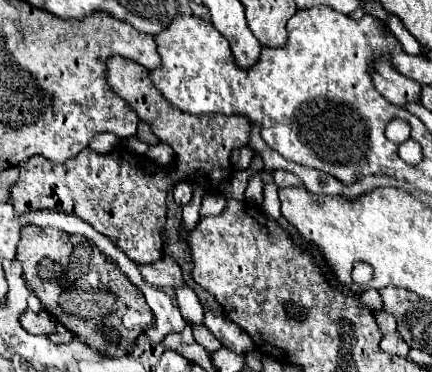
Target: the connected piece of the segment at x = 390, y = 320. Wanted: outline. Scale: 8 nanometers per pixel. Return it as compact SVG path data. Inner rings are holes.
M376 310L374 316L376 316L376 322L378 322L382 334L390 334L396 330L396 318L392 314L388 314L386 310Z

